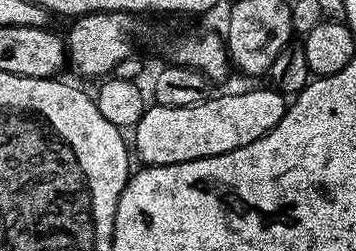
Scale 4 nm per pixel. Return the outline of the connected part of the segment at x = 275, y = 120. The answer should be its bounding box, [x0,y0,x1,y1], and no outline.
[134,89,286,167]

